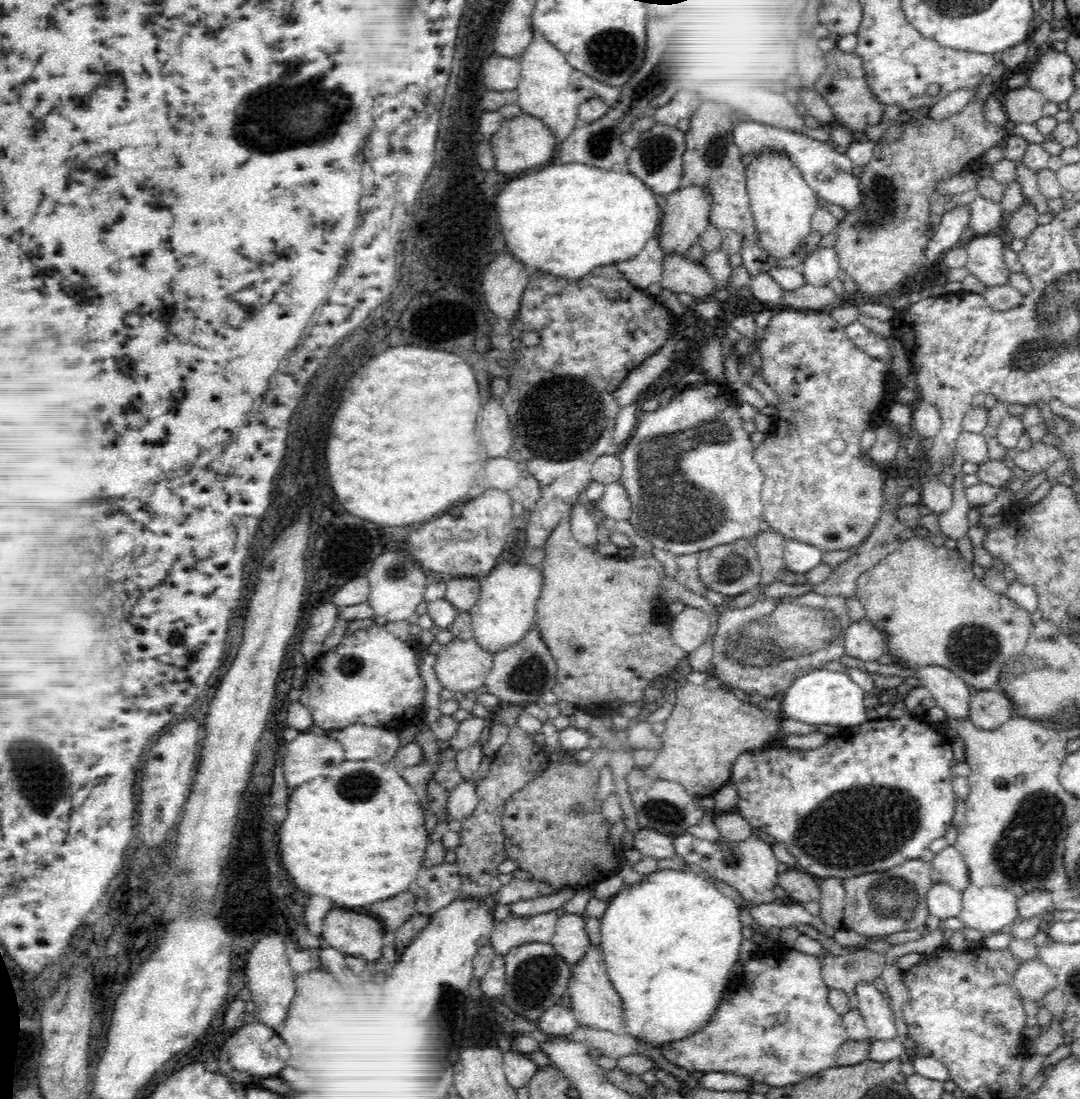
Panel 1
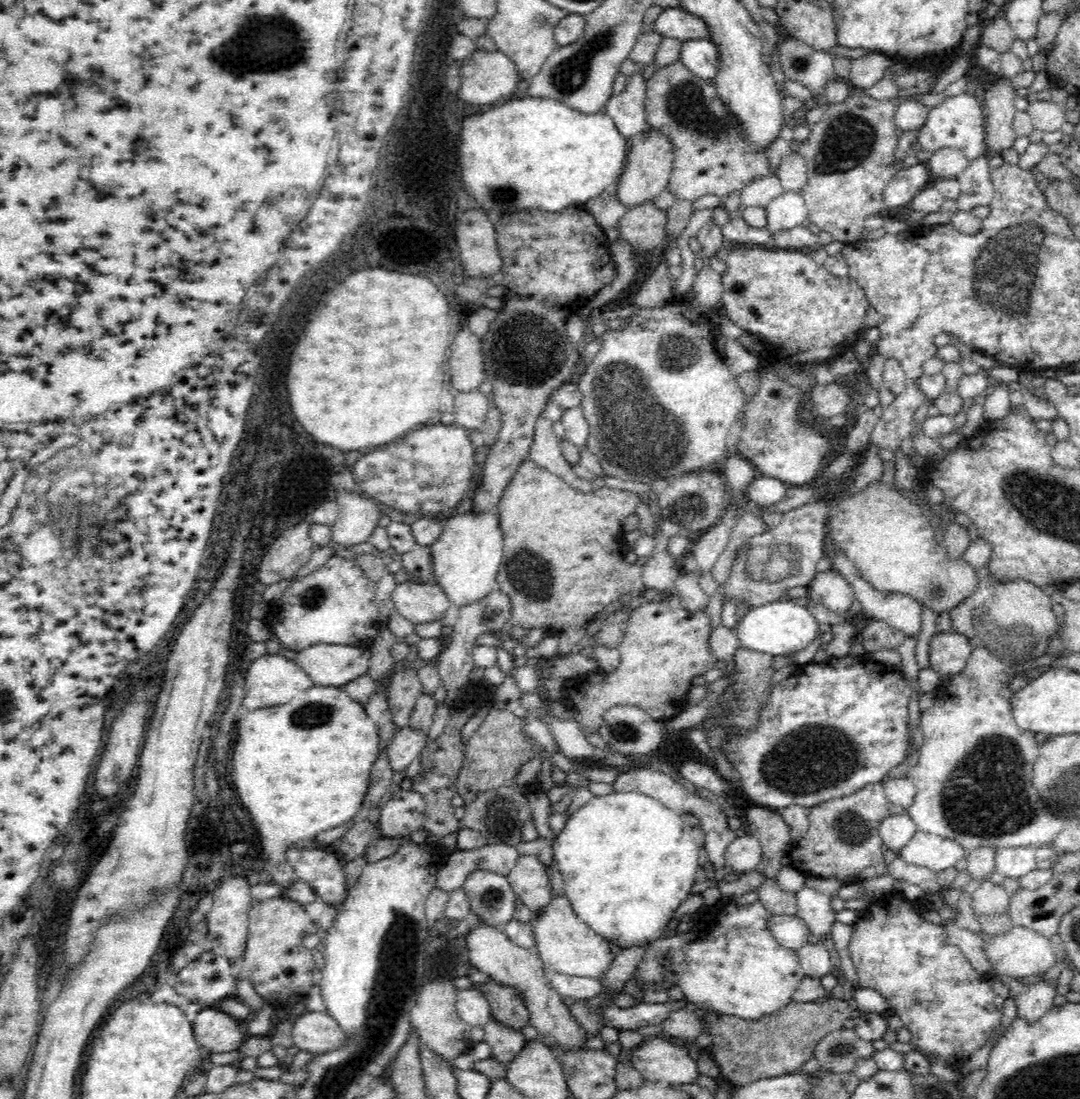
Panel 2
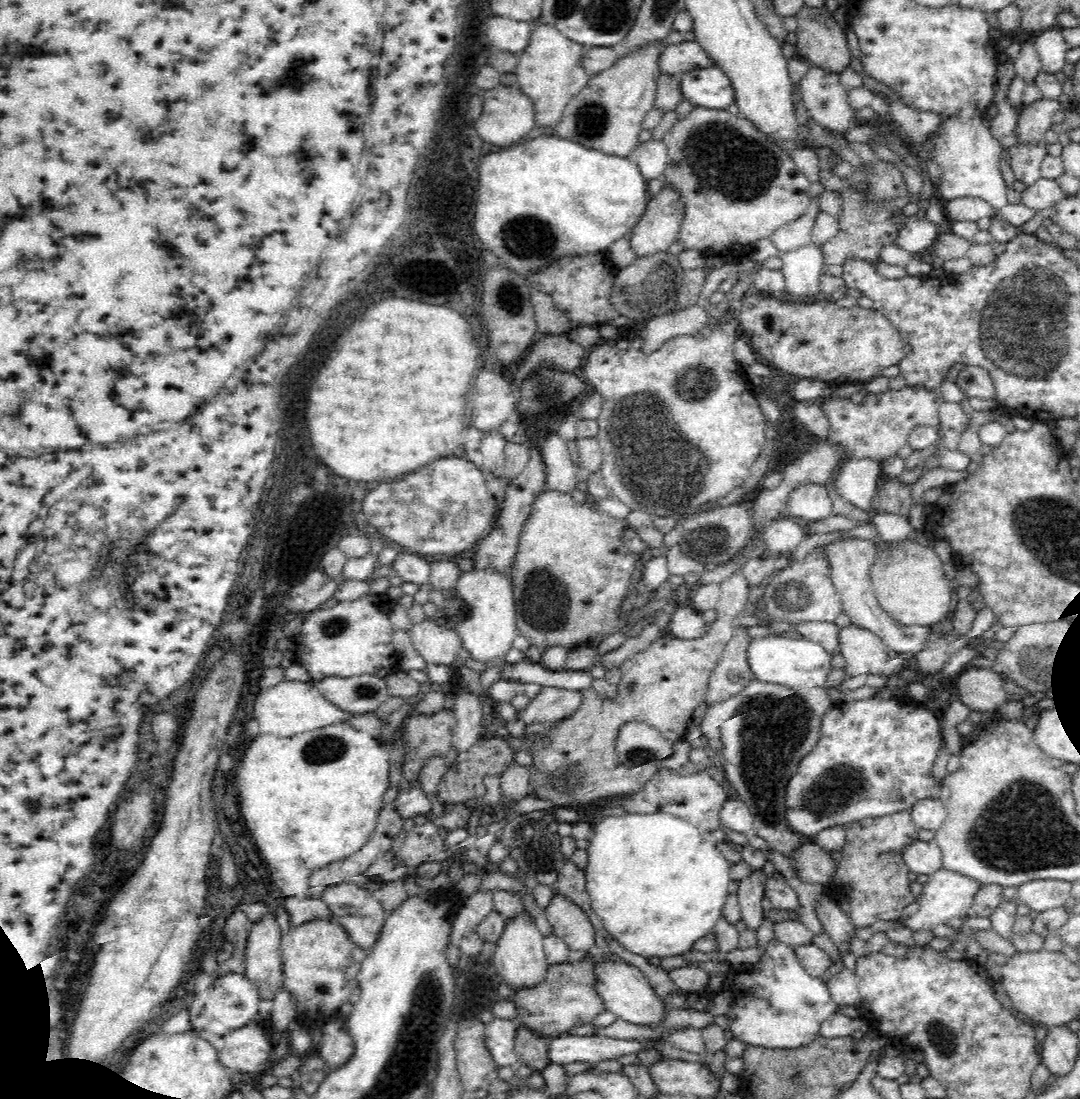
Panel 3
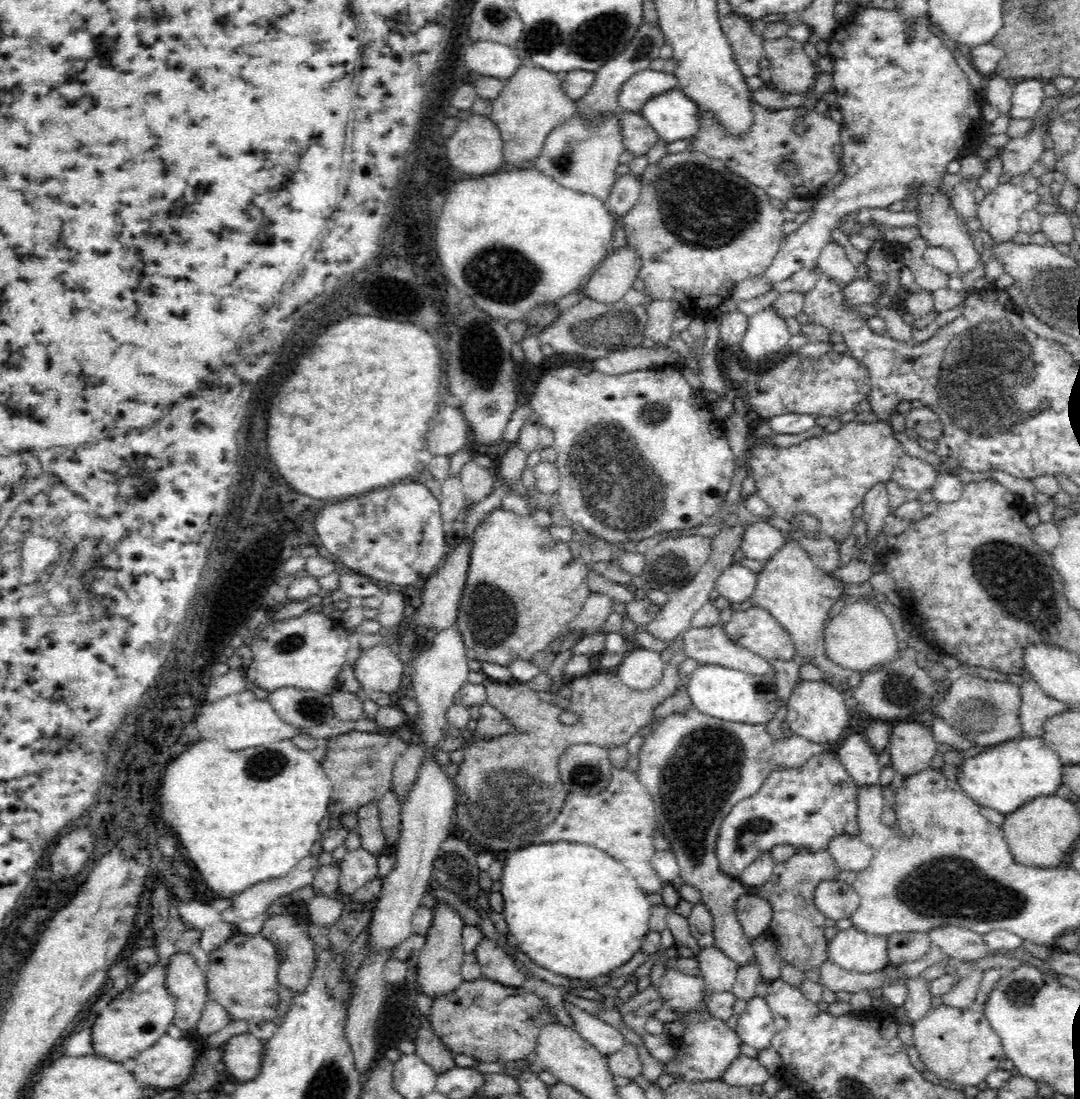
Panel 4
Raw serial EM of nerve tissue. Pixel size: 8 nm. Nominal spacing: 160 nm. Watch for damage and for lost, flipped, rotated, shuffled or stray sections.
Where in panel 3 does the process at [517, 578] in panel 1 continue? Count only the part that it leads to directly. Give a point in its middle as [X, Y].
[489, 633]

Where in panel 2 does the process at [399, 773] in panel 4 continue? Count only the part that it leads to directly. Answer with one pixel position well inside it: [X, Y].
[454, 665]

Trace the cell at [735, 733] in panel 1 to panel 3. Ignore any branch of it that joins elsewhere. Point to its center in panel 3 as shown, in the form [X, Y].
[575, 764]

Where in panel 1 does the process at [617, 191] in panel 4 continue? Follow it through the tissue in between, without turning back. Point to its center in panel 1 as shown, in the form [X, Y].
[657, 160]

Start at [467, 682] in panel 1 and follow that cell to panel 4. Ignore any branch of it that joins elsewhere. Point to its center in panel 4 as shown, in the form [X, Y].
[380, 670]

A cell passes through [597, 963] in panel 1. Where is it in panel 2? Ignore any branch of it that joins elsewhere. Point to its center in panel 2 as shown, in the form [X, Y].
[565, 945]

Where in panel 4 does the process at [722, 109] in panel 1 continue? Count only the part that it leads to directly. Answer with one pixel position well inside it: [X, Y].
[700, 230]

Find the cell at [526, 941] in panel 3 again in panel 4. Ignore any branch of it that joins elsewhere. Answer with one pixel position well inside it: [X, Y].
[440, 964]

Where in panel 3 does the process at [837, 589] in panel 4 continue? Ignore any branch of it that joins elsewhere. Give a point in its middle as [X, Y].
[850, 559]

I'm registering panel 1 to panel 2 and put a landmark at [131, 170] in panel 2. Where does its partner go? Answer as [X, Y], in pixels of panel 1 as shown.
[159, 248]

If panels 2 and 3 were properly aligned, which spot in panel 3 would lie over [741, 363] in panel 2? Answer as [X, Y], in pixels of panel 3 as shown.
[766, 400]

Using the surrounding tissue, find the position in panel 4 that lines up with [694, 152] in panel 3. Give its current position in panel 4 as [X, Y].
[670, 186]

